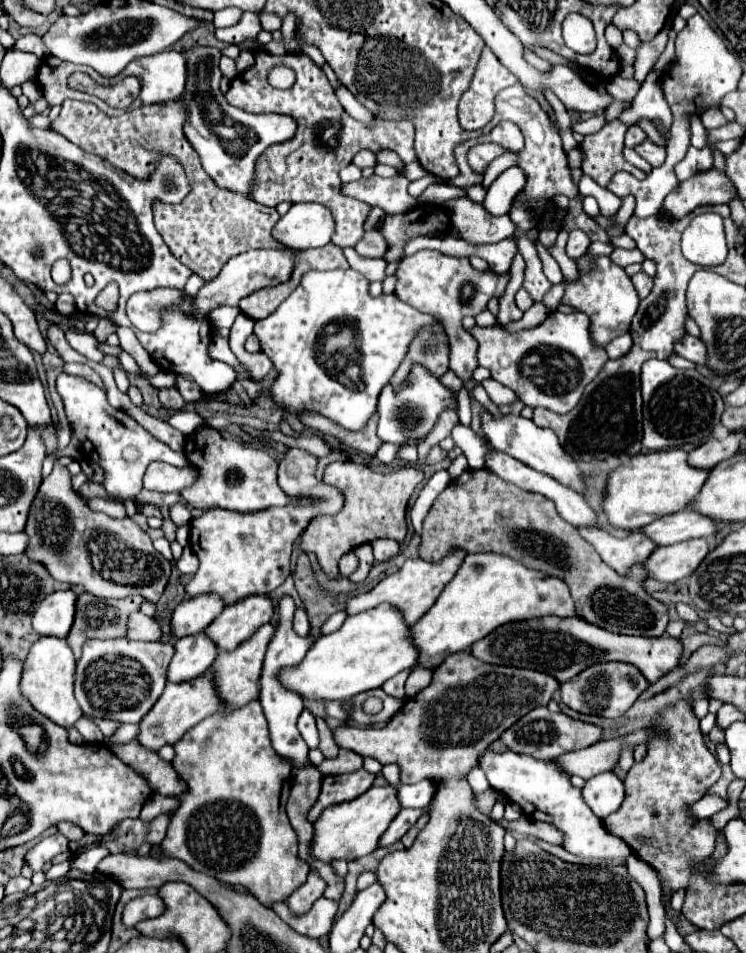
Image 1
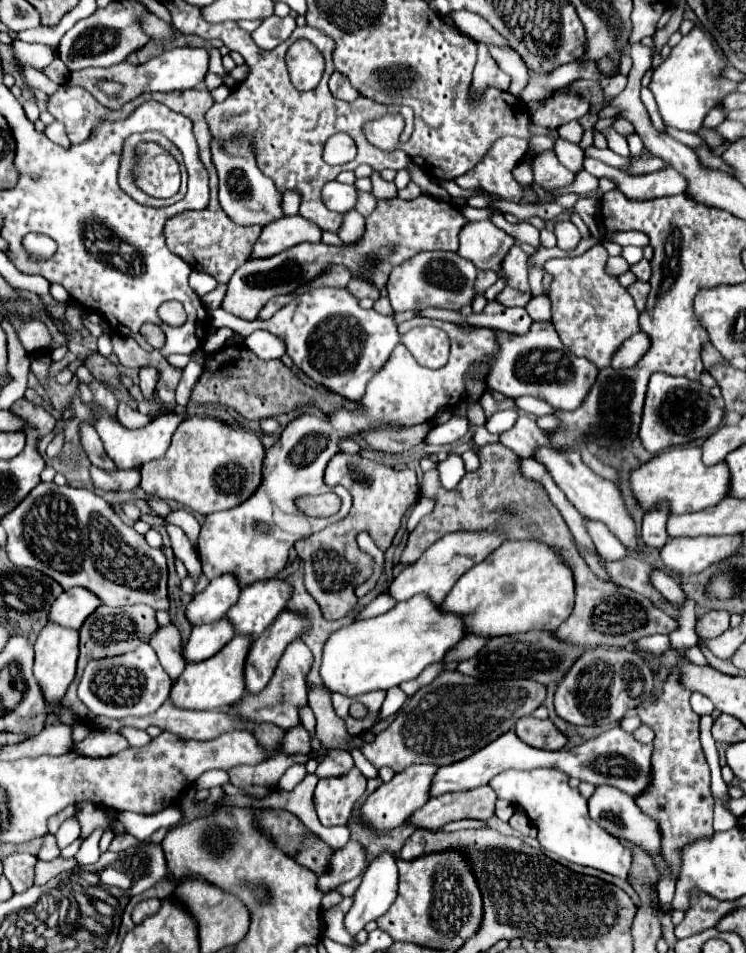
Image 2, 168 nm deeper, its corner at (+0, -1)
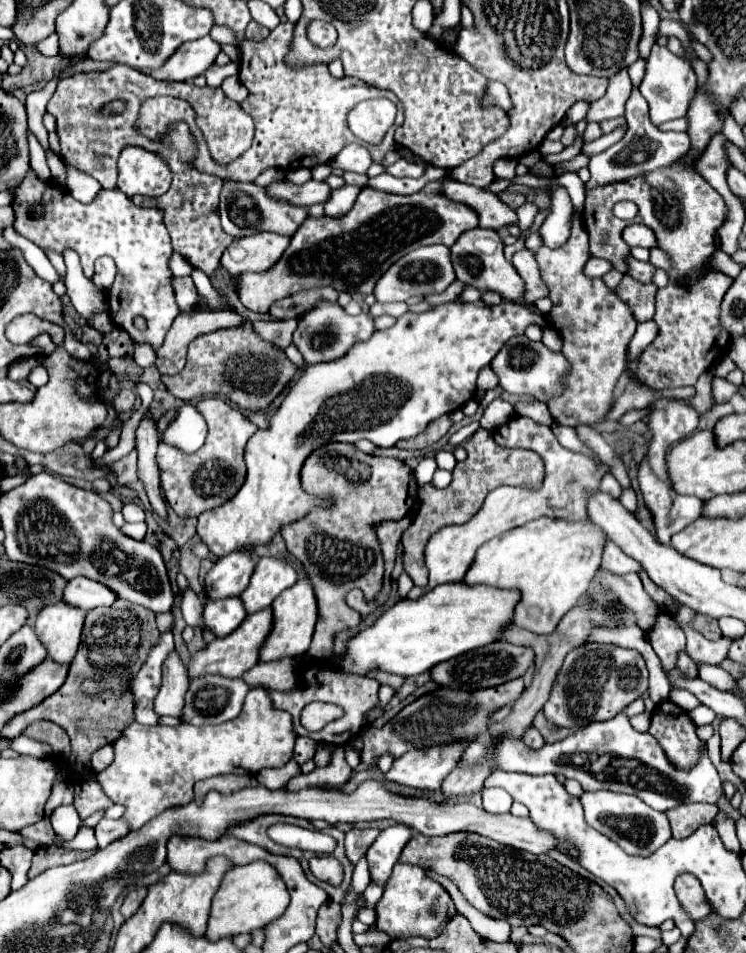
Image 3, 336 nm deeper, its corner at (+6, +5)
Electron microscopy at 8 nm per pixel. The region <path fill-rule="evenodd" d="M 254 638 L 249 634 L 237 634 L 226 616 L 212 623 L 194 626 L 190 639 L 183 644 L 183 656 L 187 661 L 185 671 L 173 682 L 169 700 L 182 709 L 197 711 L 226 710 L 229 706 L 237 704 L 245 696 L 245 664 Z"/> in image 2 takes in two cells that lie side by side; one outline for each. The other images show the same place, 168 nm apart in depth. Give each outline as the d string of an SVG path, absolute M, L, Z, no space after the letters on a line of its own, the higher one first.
M226 616L218 621L193 627L190 639L184 641L183 656L187 663L204 661L222 650L237 635Z
M237 634L219 653L204 661L187 663L185 671L173 682L169 700L182 709L197 711L226 710L245 696L245 664L254 636Z

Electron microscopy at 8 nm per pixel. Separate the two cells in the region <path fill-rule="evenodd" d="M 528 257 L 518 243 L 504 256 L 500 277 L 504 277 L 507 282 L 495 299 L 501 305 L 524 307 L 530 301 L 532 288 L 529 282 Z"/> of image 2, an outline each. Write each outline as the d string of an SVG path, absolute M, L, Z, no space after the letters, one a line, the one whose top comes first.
M518 243L514 244L507 255L504 256L500 277L506 279L507 286L532 295L532 288L529 282L528 257Z
M506 285L495 301L506 307L524 307L530 301L531 296L529 293L522 293L522 291Z

